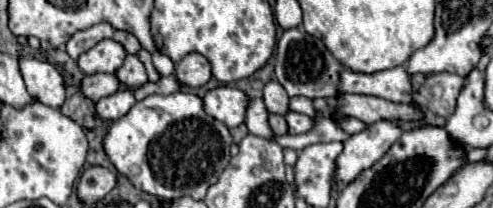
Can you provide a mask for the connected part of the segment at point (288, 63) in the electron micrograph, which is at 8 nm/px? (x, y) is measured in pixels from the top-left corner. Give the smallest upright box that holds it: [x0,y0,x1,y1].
[275,27,343,99]

